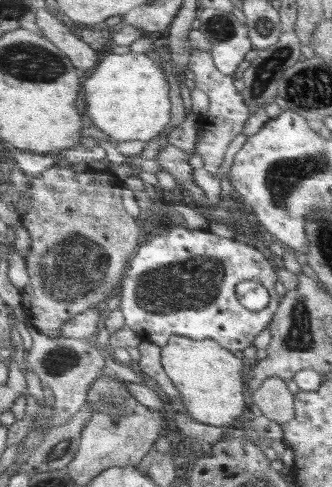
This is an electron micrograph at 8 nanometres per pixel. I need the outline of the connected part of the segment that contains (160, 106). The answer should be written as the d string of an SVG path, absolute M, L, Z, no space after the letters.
M111 53L86 79L83 104L88 125L110 135L114 144L127 140L148 142L161 134L172 116L169 78L165 68L146 53Z

